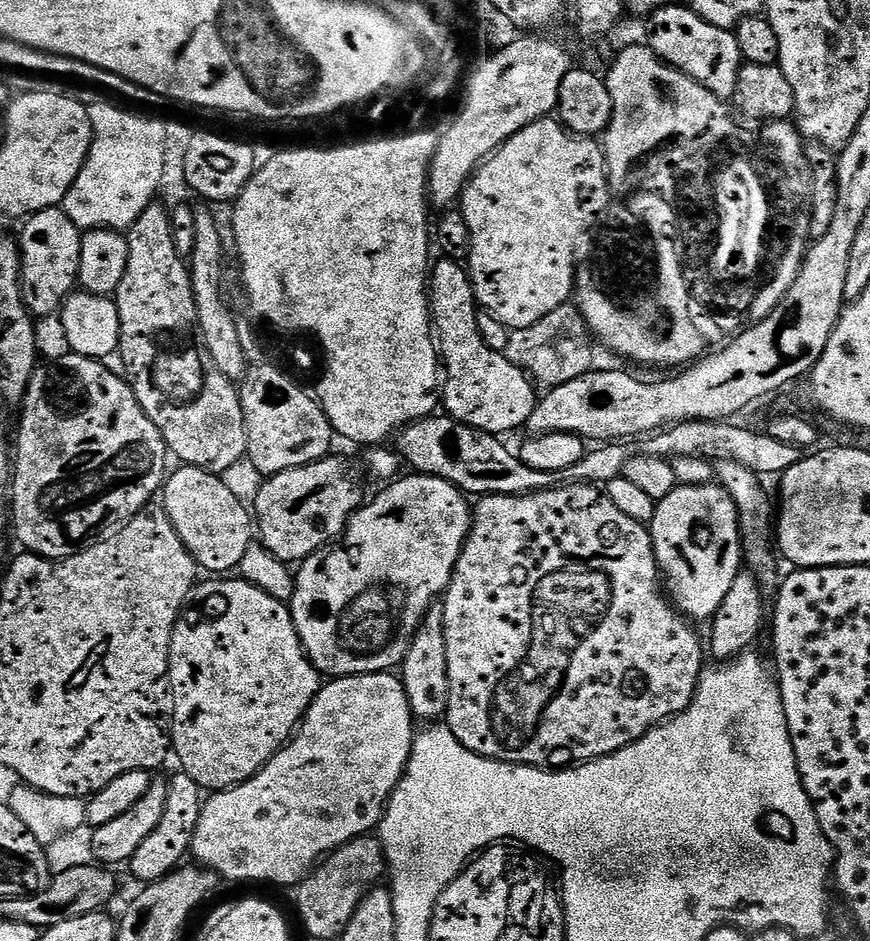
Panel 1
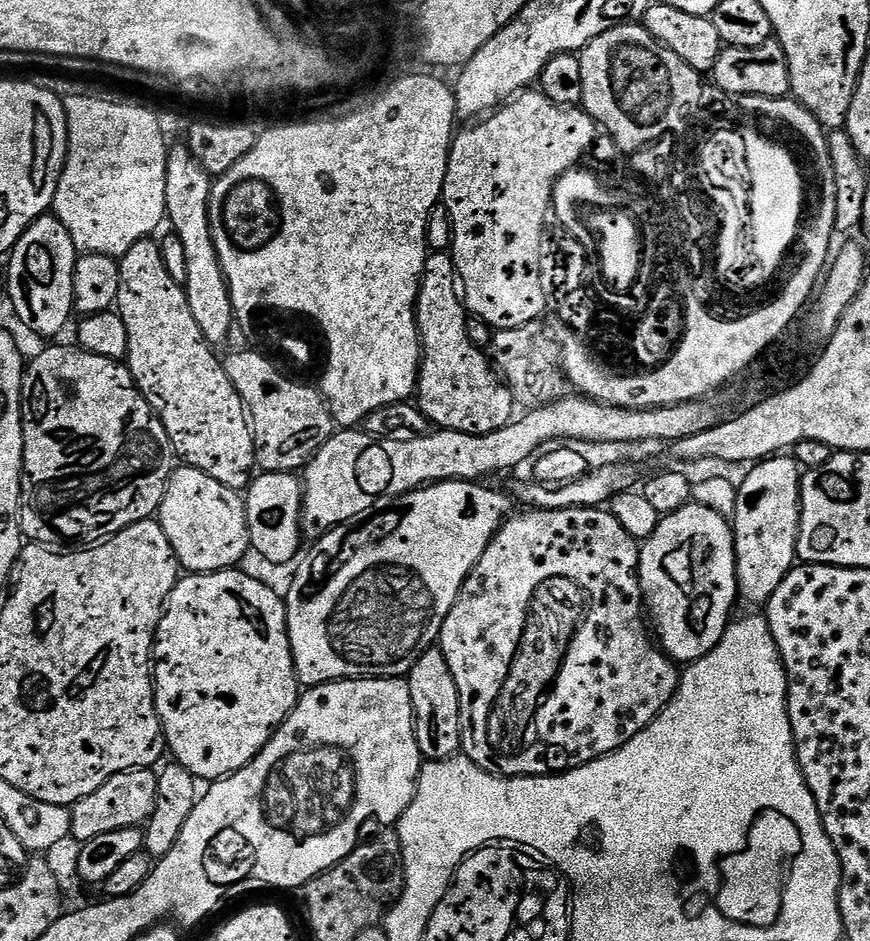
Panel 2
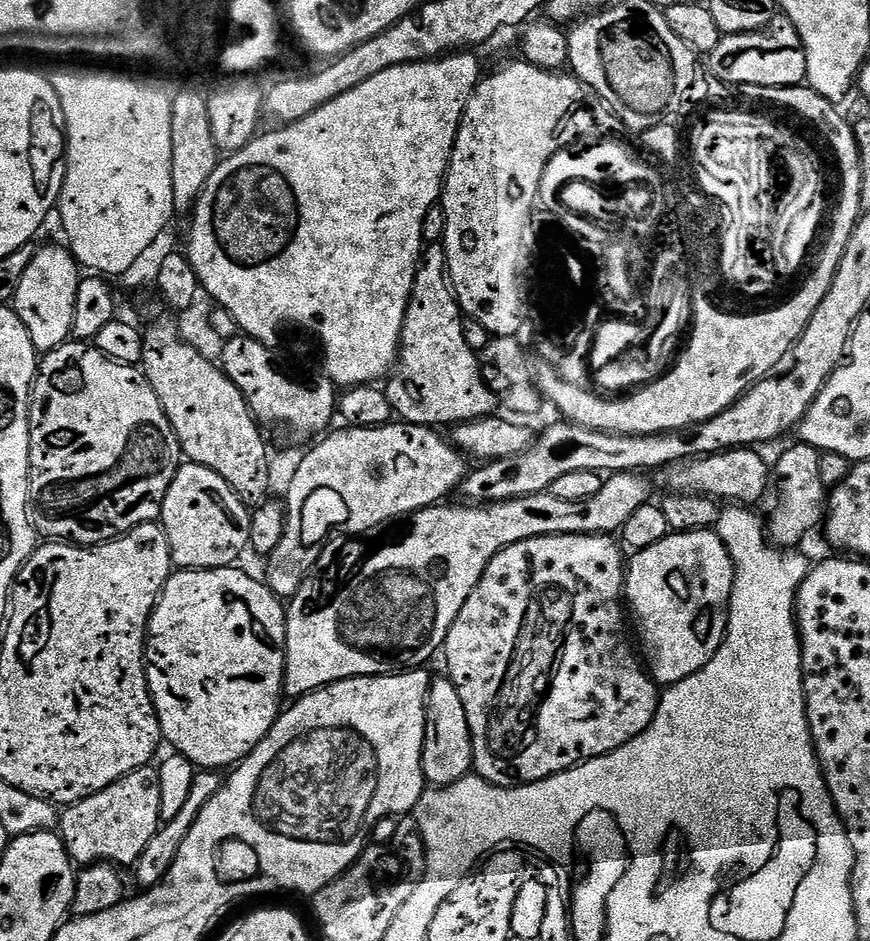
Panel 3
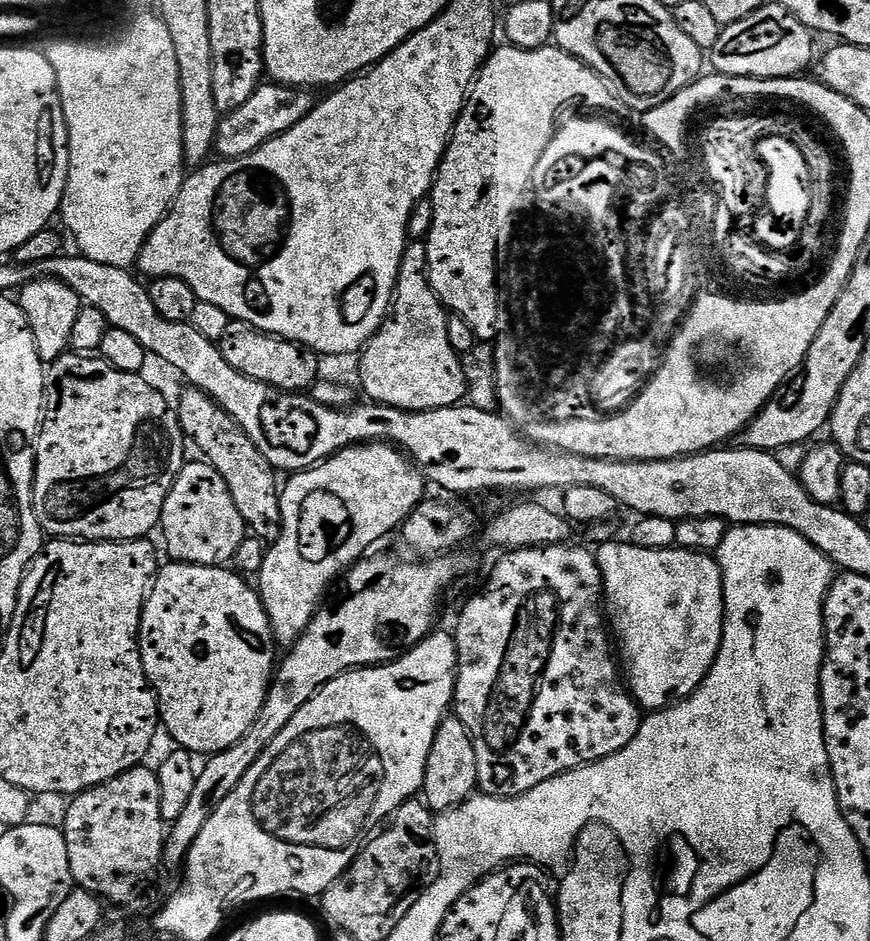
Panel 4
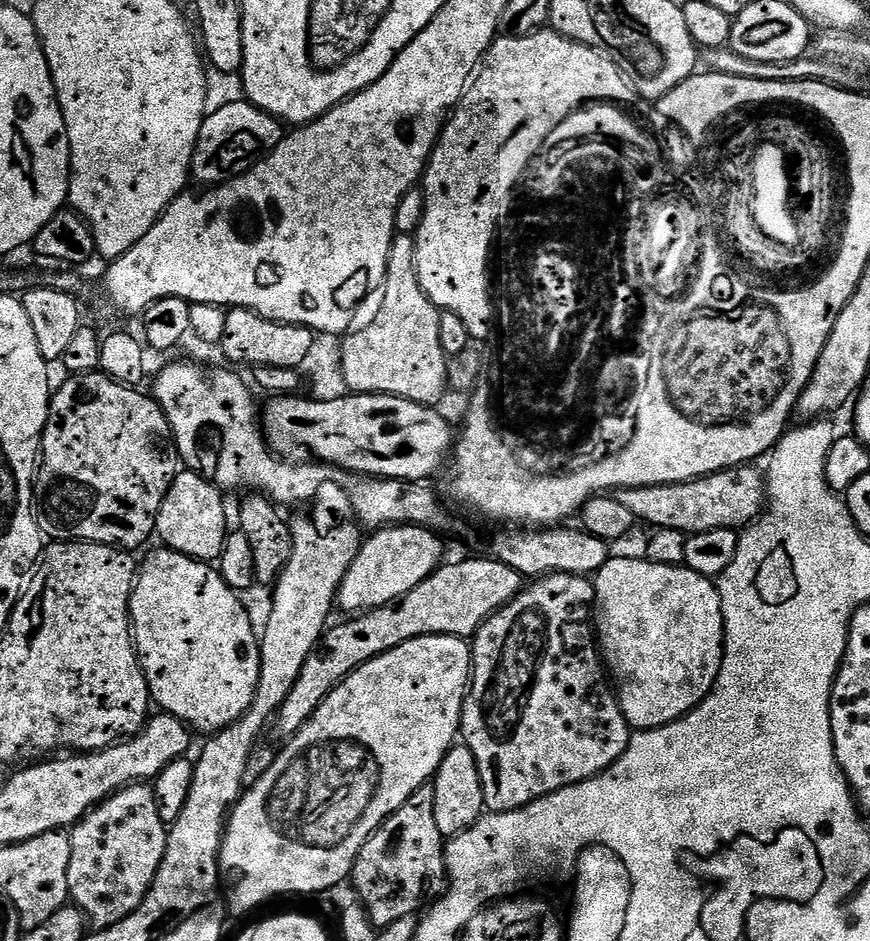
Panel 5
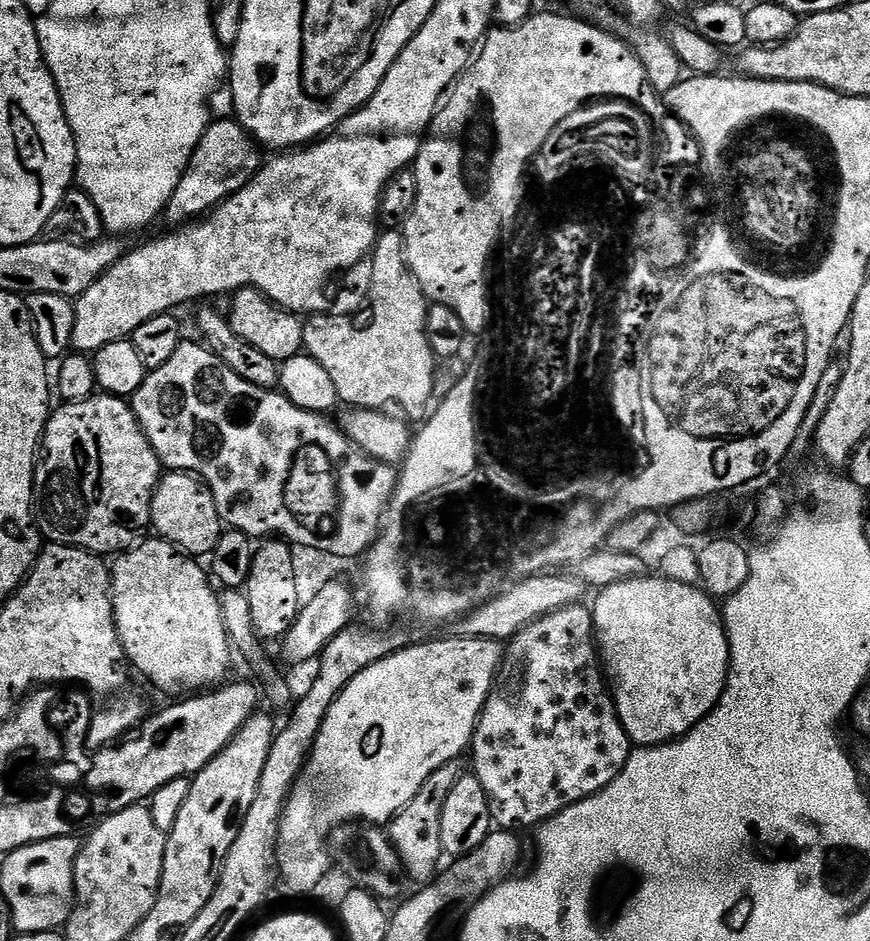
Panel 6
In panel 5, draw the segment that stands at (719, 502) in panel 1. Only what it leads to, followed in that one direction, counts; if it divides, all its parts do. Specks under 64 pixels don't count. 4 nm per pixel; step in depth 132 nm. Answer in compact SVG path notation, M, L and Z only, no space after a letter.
M613 555L598 569L594 583L596 585L595 607L598 609L594 628L598 633L598 647L602 653L603 663L614 681L614 691L620 701L620 709L626 718L629 729L645 732L651 728L661 728L682 719L687 712L692 712L712 693L712 687L718 678L718 670L722 666L724 657L724 619L720 613L722 602L720 601L719 587L709 577L698 574L686 566L678 564L666 566L665 564L655 564L654 561L647 558L635 560L632 556L616 555Z

